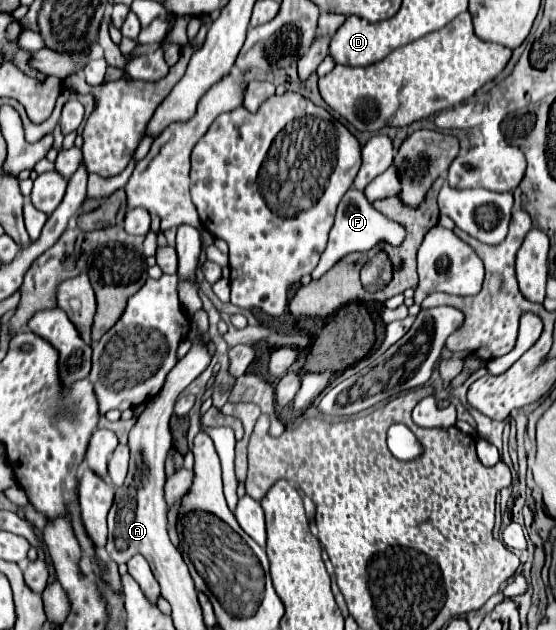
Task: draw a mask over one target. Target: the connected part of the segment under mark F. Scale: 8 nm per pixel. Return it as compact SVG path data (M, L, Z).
M351 187L339 207L337 207L337 215L335 215L335 225L329 233L329 243L325 247L325 251L321 253L321 259L319 259L319 265L313 269L311 277L313 279L319 279L325 271L329 271L341 257L353 253L353 251L371 251L373 247L385 243L385 245L391 245L391 247L399 247L405 239L405 227L401 223L395 223L391 219L387 219L383 213L379 213L365 197L363 191Z

